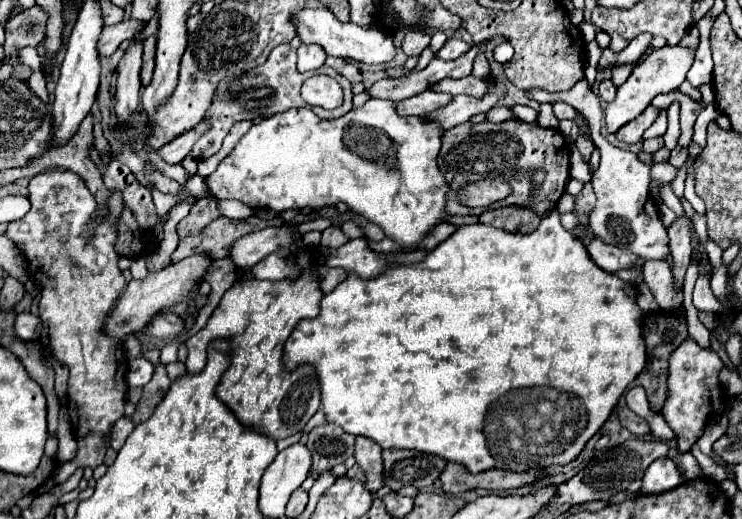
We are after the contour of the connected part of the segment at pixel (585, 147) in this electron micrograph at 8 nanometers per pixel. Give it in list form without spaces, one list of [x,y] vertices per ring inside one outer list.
[[[579,132],[577,140],[575,140],[575,146],[577,146],[577,150],[583,154],[583,160],[585,160],[585,162],[589,162],[589,156],[591,156],[591,152],[593,152],[593,148],[595,148],[593,140],[591,140],[587,134]]]

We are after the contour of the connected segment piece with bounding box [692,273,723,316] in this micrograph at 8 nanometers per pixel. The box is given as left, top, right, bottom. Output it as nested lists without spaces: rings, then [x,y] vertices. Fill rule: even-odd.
[[[706,273],[699,276],[693,290],[692,301],[699,311],[711,311],[719,316],[723,312],[723,307],[712,293],[710,280],[710,275]]]

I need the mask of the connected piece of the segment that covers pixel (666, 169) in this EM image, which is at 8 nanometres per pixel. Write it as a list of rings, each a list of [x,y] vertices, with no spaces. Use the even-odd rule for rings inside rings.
[[[668,161],[657,162],[651,166],[651,178],[659,182],[670,183],[675,179],[677,170]]]

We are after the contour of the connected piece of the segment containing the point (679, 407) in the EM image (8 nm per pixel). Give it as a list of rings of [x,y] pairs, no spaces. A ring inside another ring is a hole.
[[[691,336],[685,338],[681,346],[669,356],[669,376],[667,376],[667,400],[661,408],[661,414],[669,428],[677,436],[677,448],[687,452],[701,438],[709,424],[709,412],[715,414],[725,406],[725,388],[719,382],[719,370],[723,362],[715,350],[701,348]]]

